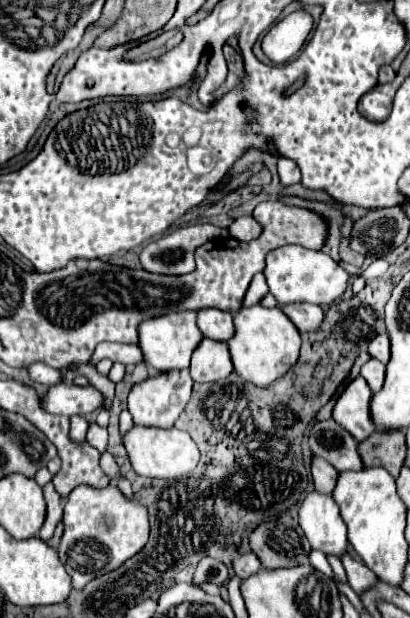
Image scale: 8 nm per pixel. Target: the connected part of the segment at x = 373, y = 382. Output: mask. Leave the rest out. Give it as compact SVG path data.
M371 359L361 367L361 377L365 377L371 391L377 393L383 387L383 381L385 381L385 365L379 363L377 359Z

